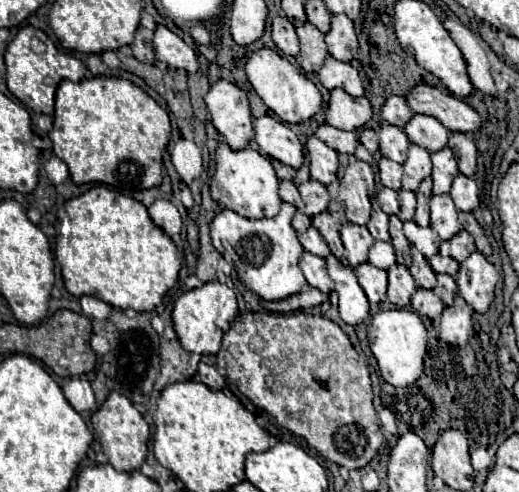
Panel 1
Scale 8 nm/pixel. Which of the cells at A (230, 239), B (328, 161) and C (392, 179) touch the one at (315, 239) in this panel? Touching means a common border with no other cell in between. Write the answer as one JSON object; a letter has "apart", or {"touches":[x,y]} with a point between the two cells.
{"A":{"touches":[299,242]},"B":"apart","C":"apart"}

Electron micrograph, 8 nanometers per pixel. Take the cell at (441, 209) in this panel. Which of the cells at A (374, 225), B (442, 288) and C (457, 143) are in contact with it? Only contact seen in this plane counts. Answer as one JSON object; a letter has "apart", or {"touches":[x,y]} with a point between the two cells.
{"A":"apart","B":"apart","C":"apart"}

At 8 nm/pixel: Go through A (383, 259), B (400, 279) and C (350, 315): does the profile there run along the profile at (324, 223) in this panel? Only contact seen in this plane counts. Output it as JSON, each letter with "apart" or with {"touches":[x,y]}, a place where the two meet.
{"A":"apart","B":"apart","C":{"touches":[340,262]}}

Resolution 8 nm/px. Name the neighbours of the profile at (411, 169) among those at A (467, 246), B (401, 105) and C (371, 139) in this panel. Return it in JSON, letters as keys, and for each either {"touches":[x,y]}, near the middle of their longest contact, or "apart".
{"A":"apart","B":"apart","C":"apart"}

